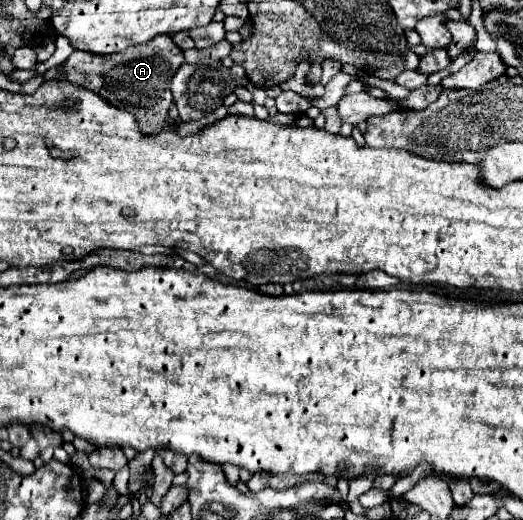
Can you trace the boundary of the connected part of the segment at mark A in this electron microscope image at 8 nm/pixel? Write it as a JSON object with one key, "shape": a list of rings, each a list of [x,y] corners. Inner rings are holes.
{"shape":[[[157,35],[153,41],[145,45],[129,47],[113,55],[73,51],[71,57],[63,63],[65,69],[63,79],[99,93],[109,103],[119,105],[121,109],[129,109],[137,117],[143,133],[157,133],[157,129],[161,129],[161,125],[167,121],[169,105],[173,101],[171,97],[173,73],[181,67],[183,61],[185,61],[183,51],[173,43],[173,39],[169,35]]]}

